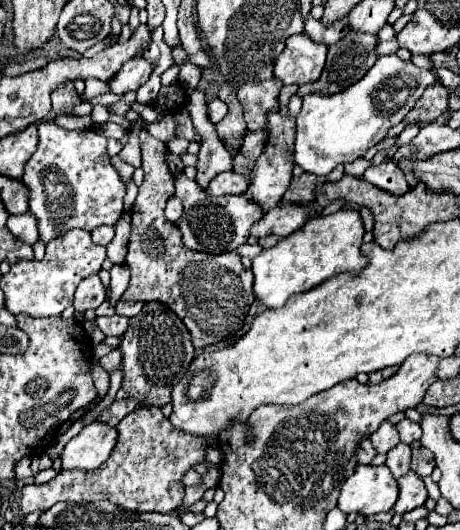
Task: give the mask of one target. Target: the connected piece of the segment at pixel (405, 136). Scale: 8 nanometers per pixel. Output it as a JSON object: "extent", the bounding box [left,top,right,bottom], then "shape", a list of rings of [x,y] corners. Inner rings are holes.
{"extent":[395,125,421,147],"shape":[[[407,125],[399,135],[397,135],[397,141],[395,141],[395,147],[401,147],[401,145],[405,145],[405,143],[411,143],[413,139],[415,139],[415,135],[417,135],[417,131],[421,129],[421,125]]]}

